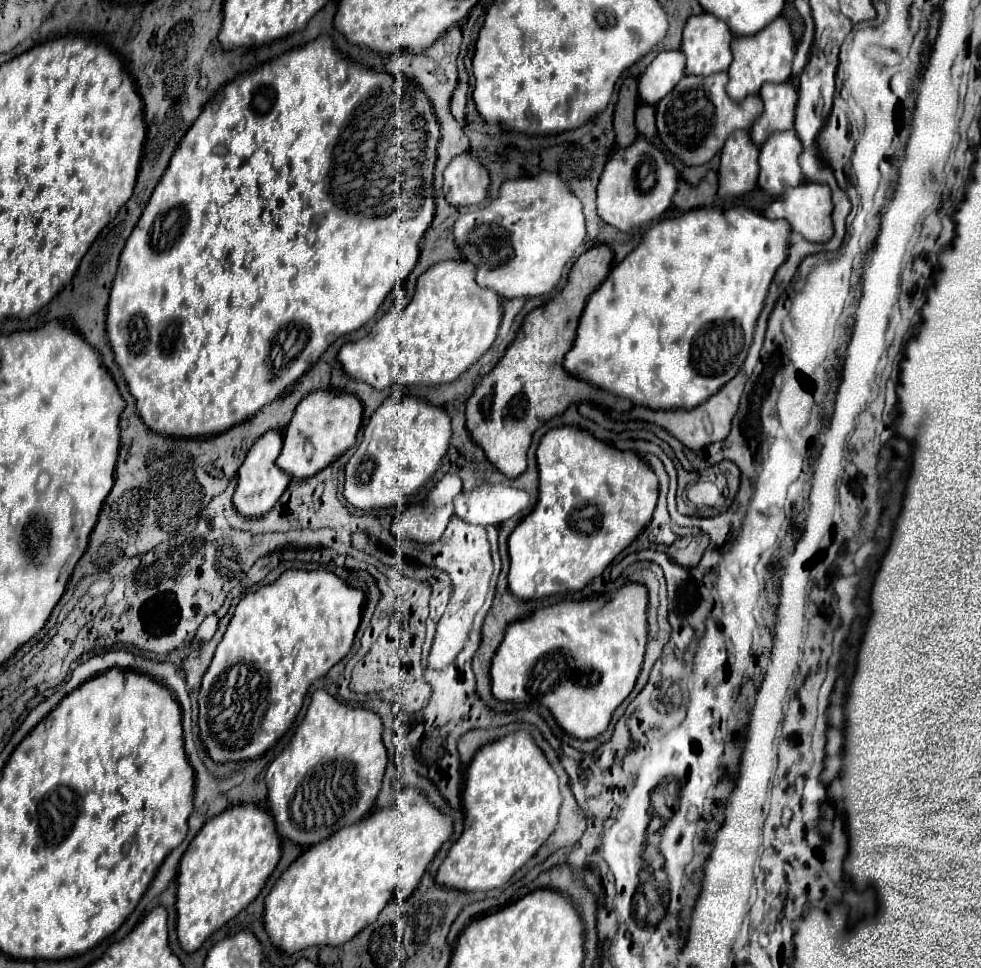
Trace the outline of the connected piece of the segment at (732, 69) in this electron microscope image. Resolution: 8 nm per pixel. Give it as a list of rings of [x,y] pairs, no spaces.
[[[775,18],[763,32],[755,36],[735,36],[733,44],[733,62],[729,66],[729,84],[727,94],[733,100],[743,100],[751,94],[757,94],[763,82],[785,82],[791,76],[791,64],[795,56],[795,42],[791,28],[785,18]]]

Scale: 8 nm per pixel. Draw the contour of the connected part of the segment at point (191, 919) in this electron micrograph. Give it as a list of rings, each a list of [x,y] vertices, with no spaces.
[[[239,804],[209,818],[191,840],[177,876],[177,936],[185,952],[195,952],[213,932],[235,918],[265,886],[281,858],[275,818],[257,804]]]

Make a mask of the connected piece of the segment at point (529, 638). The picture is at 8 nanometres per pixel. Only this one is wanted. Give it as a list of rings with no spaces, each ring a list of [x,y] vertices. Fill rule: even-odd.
[[[627,582],[613,596],[587,598],[581,602],[561,602],[541,608],[529,618],[511,622],[491,664],[493,696],[501,702],[513,700],[543,704],[551,710],[559,726],[579,740],[591,740],[603,734],[615,708],[633,690],[639,668],[643,664],[647,644],[647,608],[647,588],[639,582]]]

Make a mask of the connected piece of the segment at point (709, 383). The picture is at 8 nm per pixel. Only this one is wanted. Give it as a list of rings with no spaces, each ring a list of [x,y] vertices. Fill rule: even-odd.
[[[715,206],[698,207],[695,210],[685,212],[679,218],[663,220],[655,224],[643,238],[643,242],[623,260],[619,262],[607,276],[607,280],[599,286],[597,292],[593,292],[587,300],[587,306],[581,314],[581,322],[577,328],[577,336],[573,342],[573,348],[567,352],[563,366],[567,372],[579,376],[581,380],[599,386],[603,390],[609,390],[611,394],[617,394],[621,398],[629,398],[634,406],[647,406],[651,410],[671,410],[671,408],[695,408],[703,404],[707,398],[711,398],[727,380],[735,378],[735,374],[741,370],[743,360],[749,352],[755,322],[763,310],[765,296],[769,292],[771,280],[777,272],[777,268],[787,260],[789,254],[789,236],[791,228],[785,220],[767,220],[761,214],[755,214],[751,208],[745,206],[733,206],[730,208],[718,208]]]

